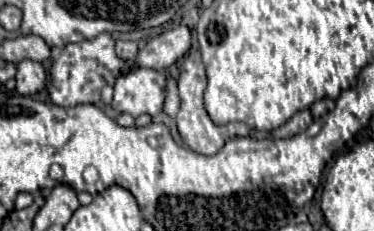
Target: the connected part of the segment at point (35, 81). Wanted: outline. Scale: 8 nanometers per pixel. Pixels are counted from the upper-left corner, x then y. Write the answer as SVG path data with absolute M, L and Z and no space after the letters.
M21 61L17 65L17 91L21 95L33 95L45 89L47 83L47 73L45 67L37 61Z

